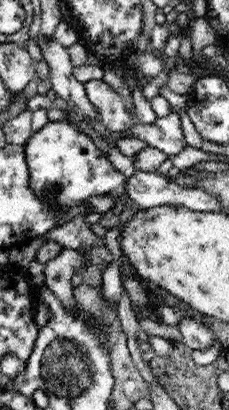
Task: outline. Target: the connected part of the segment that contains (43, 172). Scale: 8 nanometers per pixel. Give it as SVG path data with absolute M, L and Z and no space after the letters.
M66 120L49 121L32 135L23 145L29 167L29 187L37 199L56 210L71 210L92 196L107 195L127 182L128 177L113 167L103 150L99 150L88 135Z

